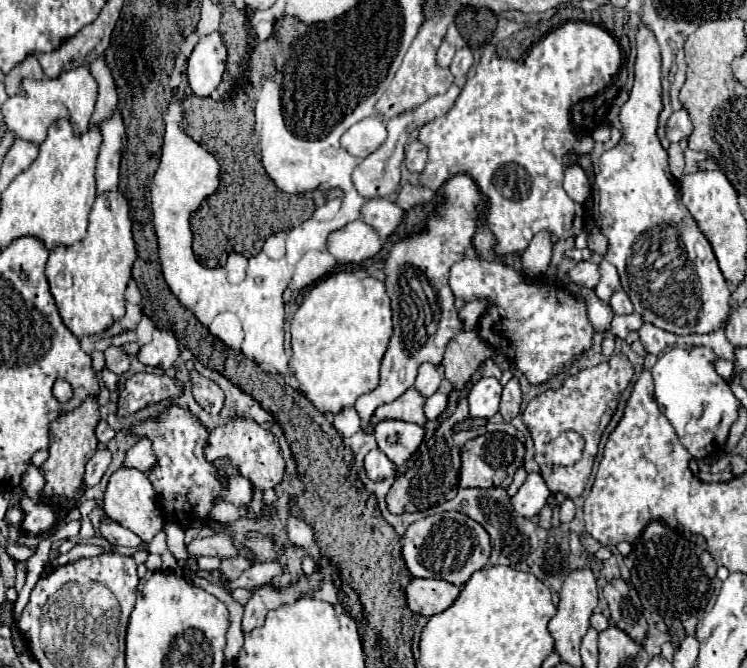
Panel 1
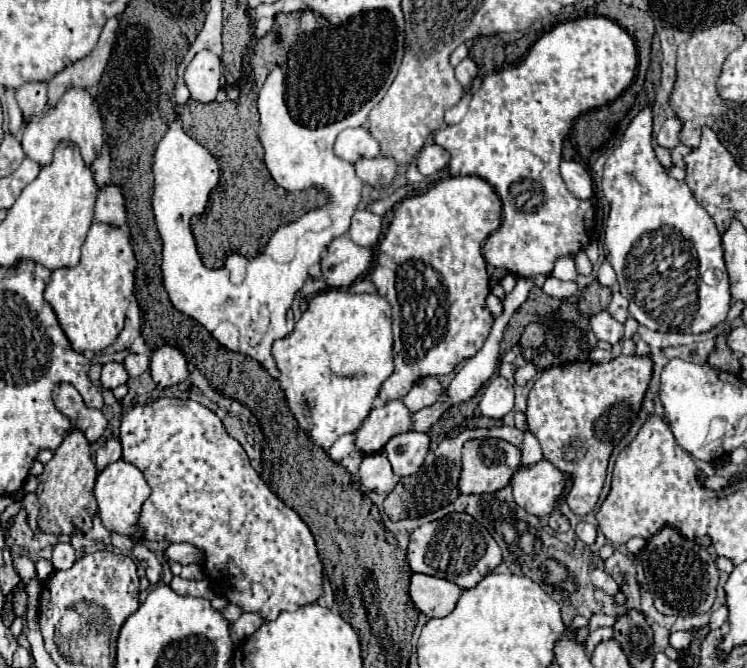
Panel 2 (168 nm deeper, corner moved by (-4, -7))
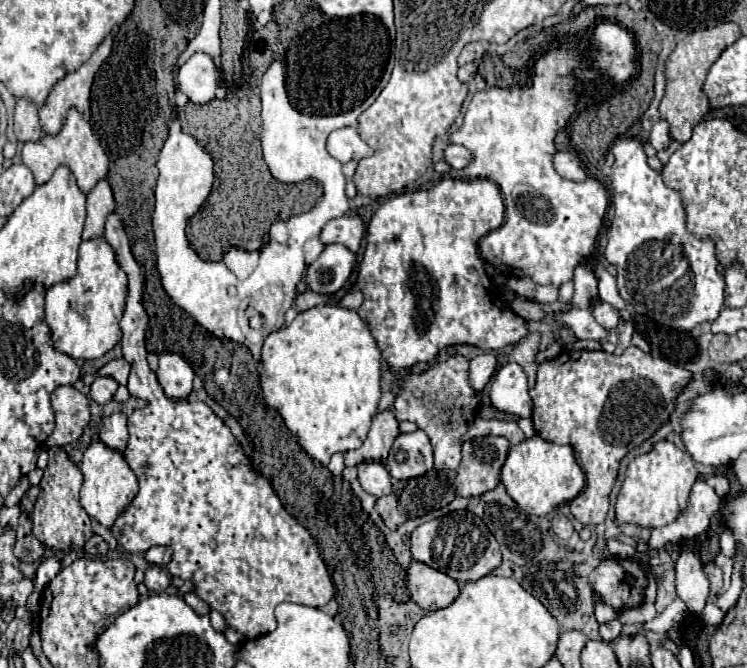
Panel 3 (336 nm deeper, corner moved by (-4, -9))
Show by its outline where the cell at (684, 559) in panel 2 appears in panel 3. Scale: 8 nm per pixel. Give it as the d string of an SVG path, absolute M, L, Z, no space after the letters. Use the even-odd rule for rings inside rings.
M711 562L711 564L705 566L705 572L707 572L707 578L709 578L709 594L711 594L711 596L717 596L723 587L722 570Z

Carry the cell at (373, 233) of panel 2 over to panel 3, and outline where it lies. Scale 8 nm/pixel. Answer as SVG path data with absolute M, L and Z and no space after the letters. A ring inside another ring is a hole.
M357 214L341 216L331 222L327 222L319 234L319 240L323 244L343 244L351 252L357 252L361 246L365 226Z

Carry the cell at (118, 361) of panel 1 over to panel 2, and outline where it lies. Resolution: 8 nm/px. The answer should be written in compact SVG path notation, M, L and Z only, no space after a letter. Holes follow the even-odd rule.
M107 362L107 364L103 364L101 384L105 388L113 390L119 384L127 384L127 380L129 380L129 374L127 374L127 370L125 370L123 364L119 364L119 362Z

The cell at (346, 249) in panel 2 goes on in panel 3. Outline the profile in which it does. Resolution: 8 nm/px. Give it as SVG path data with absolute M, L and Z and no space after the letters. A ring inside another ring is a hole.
M341 244L325 246L321 256L307 268L305 282L311 292L329 296L335 294L351 276L355 268L355 254Z

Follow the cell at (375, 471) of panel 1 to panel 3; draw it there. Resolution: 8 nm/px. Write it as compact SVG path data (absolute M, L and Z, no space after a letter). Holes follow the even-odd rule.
M365 462L357 466L359 470L359 484L365 492L373 496L387 496L391 494L391 476L381 462Z

